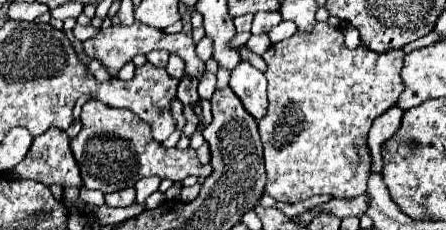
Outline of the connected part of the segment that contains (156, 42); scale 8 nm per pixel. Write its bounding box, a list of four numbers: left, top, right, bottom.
[83,21,205,77]

